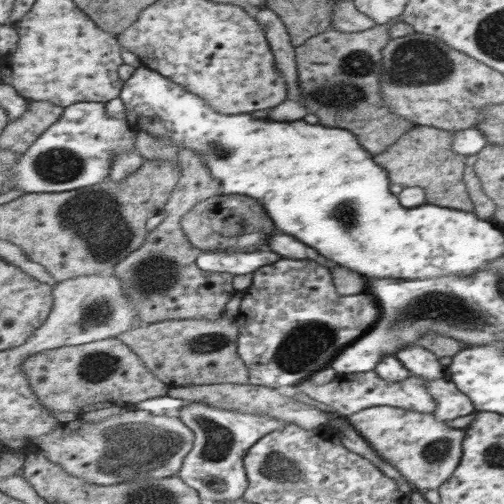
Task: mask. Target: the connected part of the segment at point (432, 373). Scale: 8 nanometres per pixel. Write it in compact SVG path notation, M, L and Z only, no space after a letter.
M415 343L405 346L405 348L399 348L394 357L412 376L431 381L446 375L446 368L441 366L437 361L438 358L429 350L425 350Z

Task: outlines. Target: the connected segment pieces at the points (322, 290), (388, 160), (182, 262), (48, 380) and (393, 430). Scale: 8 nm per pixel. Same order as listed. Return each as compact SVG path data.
M281 259L254 273L252 284L244 292L241 310L235 317L239 323L238 351L250 370L251 384L269 388L298 386L315 372L330 367L333 358L345 350L347 342L359 338L377 319L377 308L371 296L339 296L335 292L331 270L311 260Z
M415 125L408 129L406 135L399 136L385 152L377 153L374 160L386 169L391 184L422 188L427 204L469 212L474 205L470 201L466 181L463 180L467 156L454 153L451 149L452 138L453 133L443 128Z
M202 159L187 160L187 172L189 176L195 176L195 180L189 182L189 177L183 174L164 206L166 217L148 234L139 251L133 252L115 268L114 276L121 280L125 295L139 311L142 324L158 323L167 319L214 321L222 317L227 302L236 294L233 275L209 273L199 268L199 255L202 251L188 240L182 227L183 216L191 212L197 204L217 196L217 189L222 181L213 178L211 170Z
M119 337L45 350L29 356L23 362L31 388L41 404L57 412L74 412L81 416L95 406L117 403L121 406L139 404L145 400L167 396L170 385L161 381L137 356L131 346Z
M372 406L346 417L370 448L397 470L414 490L437 490L461 462L463 429L435 420L431 413L406 411L392 406Z

